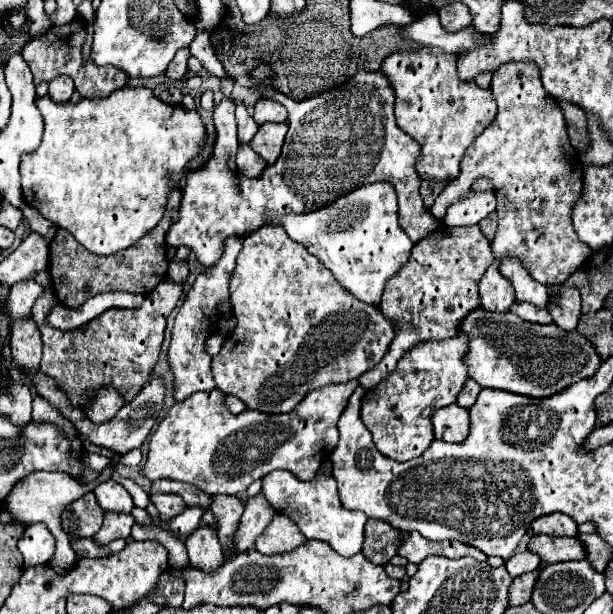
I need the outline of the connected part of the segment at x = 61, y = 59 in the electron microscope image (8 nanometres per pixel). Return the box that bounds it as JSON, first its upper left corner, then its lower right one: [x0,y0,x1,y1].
[24,20,126,98]

